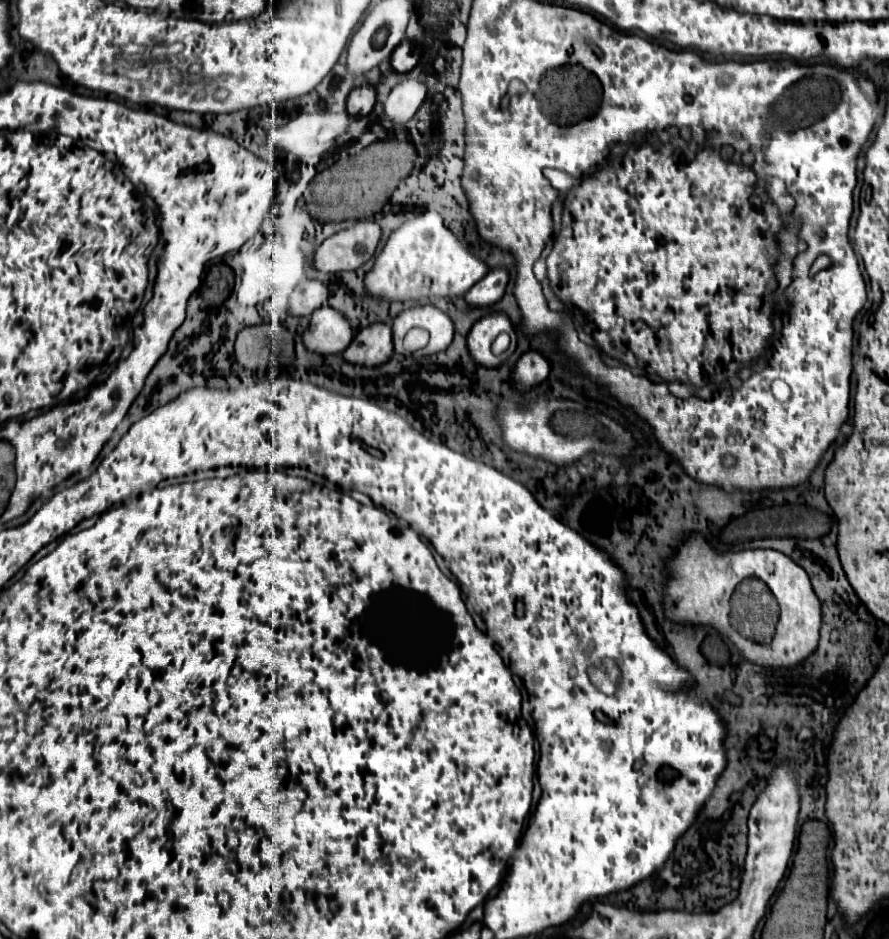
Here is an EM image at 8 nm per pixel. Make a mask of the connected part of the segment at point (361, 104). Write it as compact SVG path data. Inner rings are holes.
M362 84L356 90L352 90L352 94L348 96L348 114L352 118L362 118L368 116L374 108L376 102L376 92L370 84Z

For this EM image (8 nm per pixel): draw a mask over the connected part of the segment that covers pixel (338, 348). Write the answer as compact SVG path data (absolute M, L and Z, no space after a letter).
M330 306L318 308L312 314L310 326L302 334L306 350L318 354L340 354L352 342L352 328L348 320Z

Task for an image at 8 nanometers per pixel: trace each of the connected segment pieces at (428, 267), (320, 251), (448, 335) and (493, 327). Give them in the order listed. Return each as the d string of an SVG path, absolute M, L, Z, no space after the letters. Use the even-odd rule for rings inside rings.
M422 212L390 234L386 246L376 256L372 270L364 276L368 296L390 302L406 302L430 296L464 296L488 266L478 260L444 224L438 212Z
M366 220L356 222L354 226L326 238L314 250L312 266L326 274L356 270L374 256L378 240L380 240L378 224Z
M426 304L426 306L416 306L416 308L410 308L410 310L404 310L402 314L398 314L392 322L392 340L394 340L394 352L398 354L404 354L404 356L410 356L404 346L402 346L402 340L406 336L406 332L414 326L420 326L420 328L426 328L430 332L430 342L424 350L420 350L418 354L420 356L432 356L432 354L438 354L442 350L446 350L452 342L452 336L454 336L454 324L452 320L440 312L436 306L432 304Z
M488 314L474 324L466 342L468 342L468 352L476 364L482 364L484 368L498 368L508 358L508 354L512 354L516 348L516 330L506 314ZM502 332L510 334L512 342L504 354L494 356L490 346L494 338Z

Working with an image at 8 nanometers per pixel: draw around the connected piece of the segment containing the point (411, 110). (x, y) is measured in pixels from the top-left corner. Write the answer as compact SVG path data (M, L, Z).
M416 78L402 80L386 98L384 112L394 124L406 124L426 100L426 86Z

